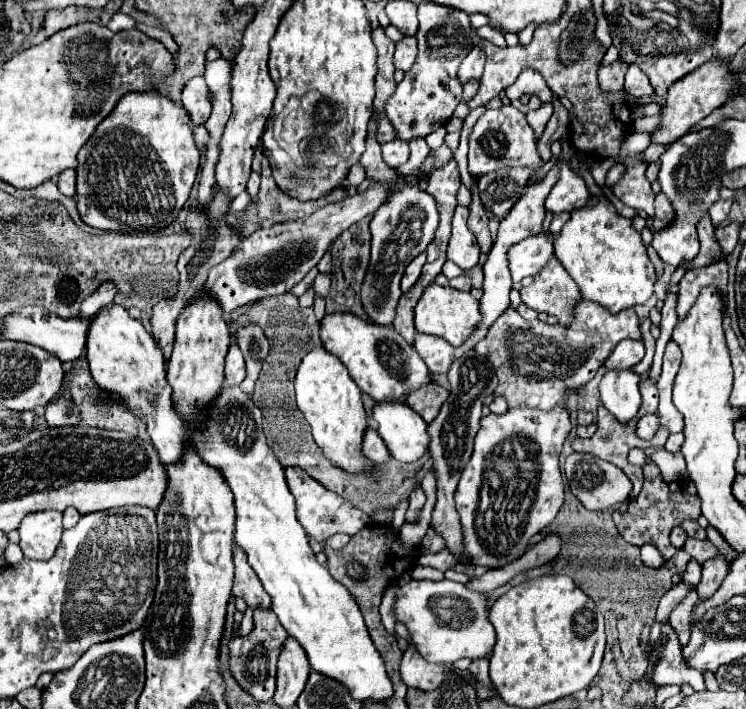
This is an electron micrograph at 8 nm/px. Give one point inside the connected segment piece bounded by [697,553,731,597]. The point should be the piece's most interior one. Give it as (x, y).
(714, 571)

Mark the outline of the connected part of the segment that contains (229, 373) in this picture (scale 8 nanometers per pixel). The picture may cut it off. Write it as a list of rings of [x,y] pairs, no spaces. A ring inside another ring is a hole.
[[[231,343],[227,359],[225,359],[225,383],[239,385],[245,379],[245,361],[235,343]]]

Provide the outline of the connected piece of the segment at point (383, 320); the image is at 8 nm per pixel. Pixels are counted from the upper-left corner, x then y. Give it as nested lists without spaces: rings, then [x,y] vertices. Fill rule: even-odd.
[[[409,183],[409,187],[401,187],[401,191],[393,191],[389,195],[389,203],[383,203],[371,219],[371,265],[367,277],[363,281],[363,307],[373,323],[391,325],[395,319],[395,307],[401,297],[399,281],[403,277],[405,267],[427,249],[429,241],[437,229],[437,203],[435,199],[419,189],[419,185]]]

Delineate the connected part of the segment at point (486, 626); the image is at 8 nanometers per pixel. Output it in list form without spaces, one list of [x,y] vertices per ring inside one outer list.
[[[411,581],[397,589],[395,615],[405,623],[417,651],[429,663],[455,663],[463,657],[483,659],[495,647],[495,627],[489,621],[487,595],[457,581]]]

